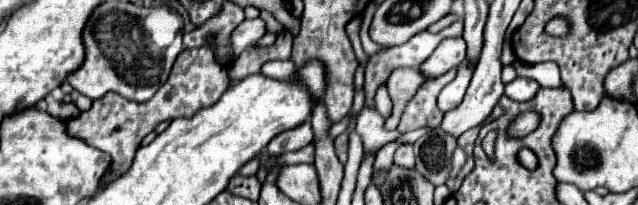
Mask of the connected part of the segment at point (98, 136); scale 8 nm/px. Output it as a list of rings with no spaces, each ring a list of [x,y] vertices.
[[[208,47],[200,49],[184,49],[168,77],[168,81],[158,89],[158,93],[144,103],[120,99],[120,95],[106,95],[100,101],[94,101],[90,111],[84,111],[78,119],[68,121],[70,135],[76,135],[90,143],[92,147],[108,153],[112,157],[112,175],[120,177],[132,165],[134,153],[140,147],[140,141],[154,131],[154,127],[162,121],[172,121],[178,117],[192,117],[196,111],[214,105],[222,93],[228,89],[230,77],[228,71],[222,69],[214,53]]]

